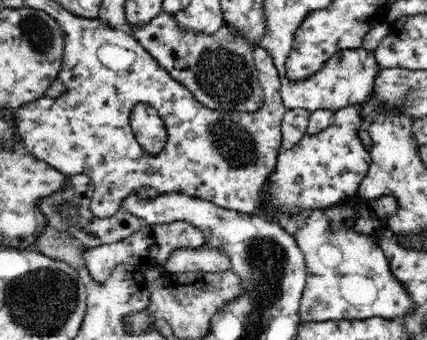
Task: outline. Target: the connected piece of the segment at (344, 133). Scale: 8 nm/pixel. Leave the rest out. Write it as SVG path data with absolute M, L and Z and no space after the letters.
M353 102L342 106L341 109L334 110L333 125L323 129L321 133L306 134L296 145L281 152L281 165L276 165L276 171L272 173L269 189L267 189L271 212L275 210L298 212L299 210L317 209L319 206L329 207L355 196L371 163L371 154L357 139L357 129L361 127L361 118L363 118L361 113L363 113L363 103Z

